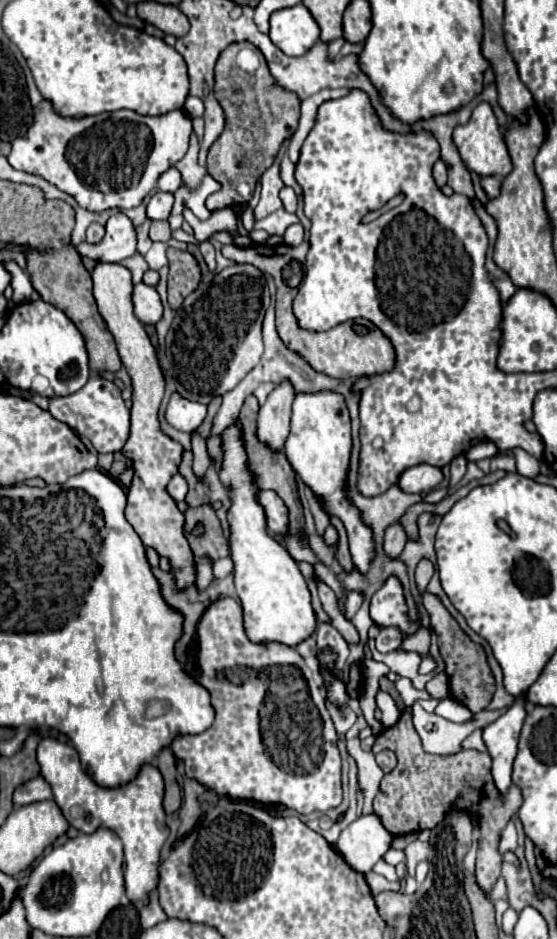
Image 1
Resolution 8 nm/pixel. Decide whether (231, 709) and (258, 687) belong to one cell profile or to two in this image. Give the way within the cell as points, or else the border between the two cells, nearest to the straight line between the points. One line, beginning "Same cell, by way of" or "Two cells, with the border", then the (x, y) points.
Same cell, by way of (248, 699)

